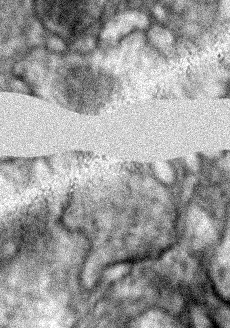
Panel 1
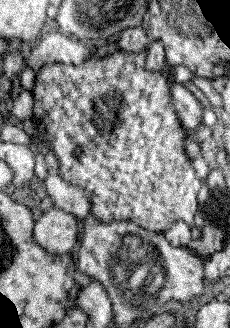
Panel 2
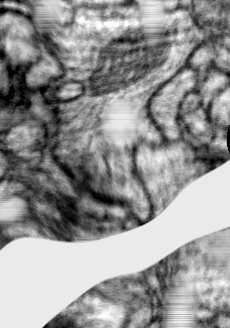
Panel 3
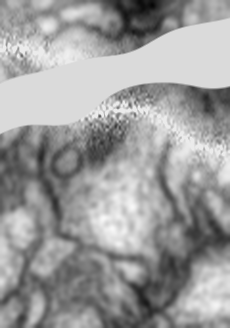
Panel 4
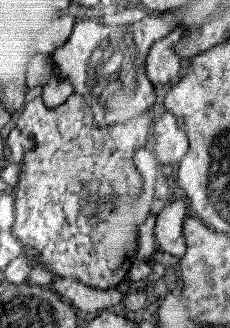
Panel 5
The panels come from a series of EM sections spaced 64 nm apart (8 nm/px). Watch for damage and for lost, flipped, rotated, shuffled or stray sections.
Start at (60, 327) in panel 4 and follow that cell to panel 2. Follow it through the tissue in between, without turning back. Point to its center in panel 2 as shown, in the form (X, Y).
(157, 326)

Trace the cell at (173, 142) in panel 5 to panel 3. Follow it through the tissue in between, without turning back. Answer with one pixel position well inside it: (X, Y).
(23, 142)

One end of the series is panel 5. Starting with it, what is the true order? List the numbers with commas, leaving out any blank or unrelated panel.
5, 2, 4, 1, 3

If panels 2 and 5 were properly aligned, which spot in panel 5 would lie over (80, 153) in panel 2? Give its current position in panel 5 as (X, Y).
(108, 201)

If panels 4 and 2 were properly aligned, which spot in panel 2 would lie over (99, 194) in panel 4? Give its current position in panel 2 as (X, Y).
(123, 174)

